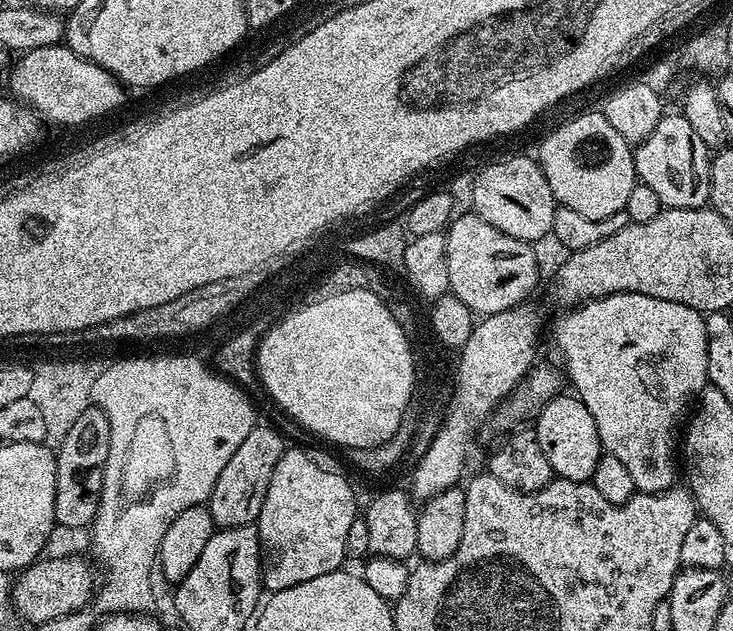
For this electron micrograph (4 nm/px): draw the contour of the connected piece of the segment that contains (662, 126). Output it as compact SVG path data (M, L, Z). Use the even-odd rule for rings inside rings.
M665 114L658 126L654 126L650 138L635 145L634 155L637 181L650 186L650 190L658 194L663 207L702 208L708 204L712 156L683 114Z

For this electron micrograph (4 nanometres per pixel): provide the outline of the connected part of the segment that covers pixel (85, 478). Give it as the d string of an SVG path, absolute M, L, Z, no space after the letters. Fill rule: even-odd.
M89 406L75 419L69 433L58 441L54 518L64 528L87 529L95 518L104 485L104 463L110 450L110 422L101 408Z

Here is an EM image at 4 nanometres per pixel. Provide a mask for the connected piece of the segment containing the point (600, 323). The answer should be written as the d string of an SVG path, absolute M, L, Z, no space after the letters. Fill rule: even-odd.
M633 292L586 300L575 310L565 312L568 312L565 316L557 318L552 336L564 355L571 391L590 410L594 426L598 426L603 451L626 465L637 492L664 492L673 487L676 468L672 465L672 451L678 448L676 427L681 427L694 397L708 384L704 316L690 306Z

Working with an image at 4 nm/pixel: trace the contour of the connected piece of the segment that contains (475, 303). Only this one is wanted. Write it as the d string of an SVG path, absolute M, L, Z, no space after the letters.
M475 214L457 215L446 229L446 266L448 287L473 312L481 317L523 305L536 288L540 264L527 240L515 240L490 226Z

